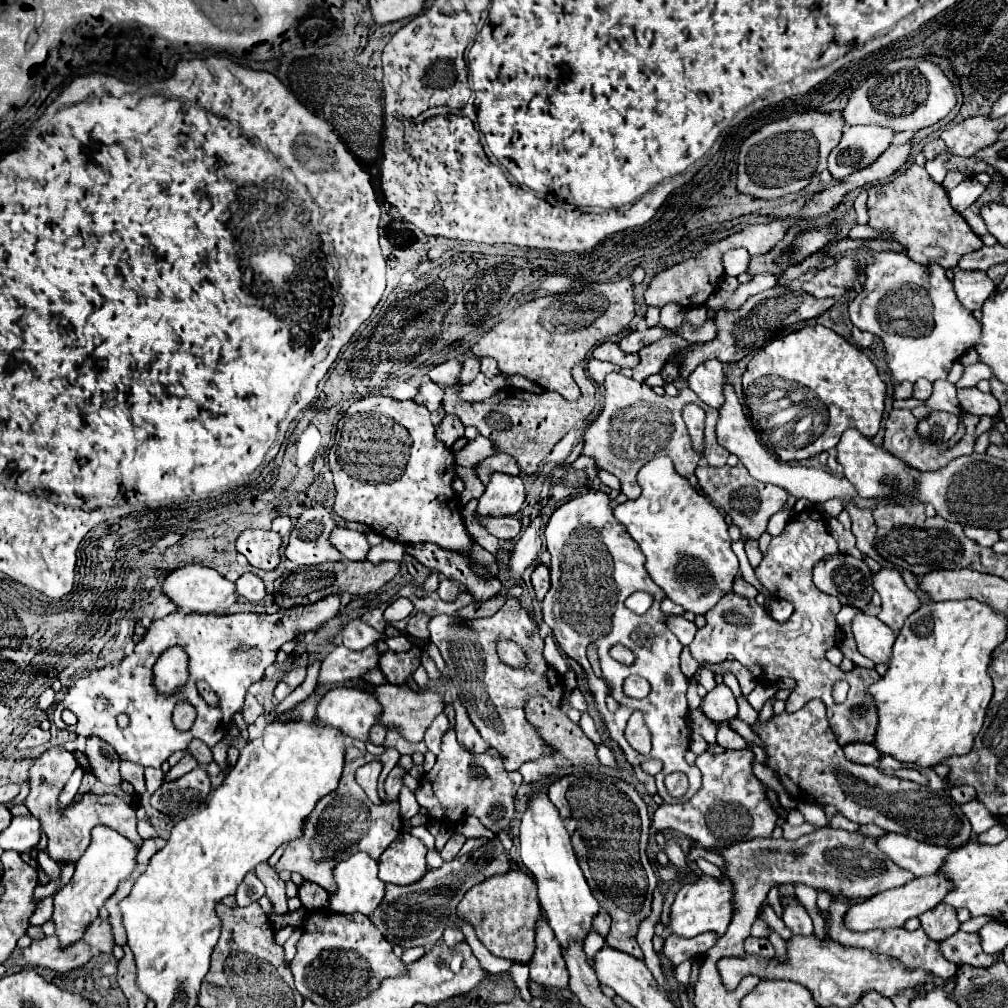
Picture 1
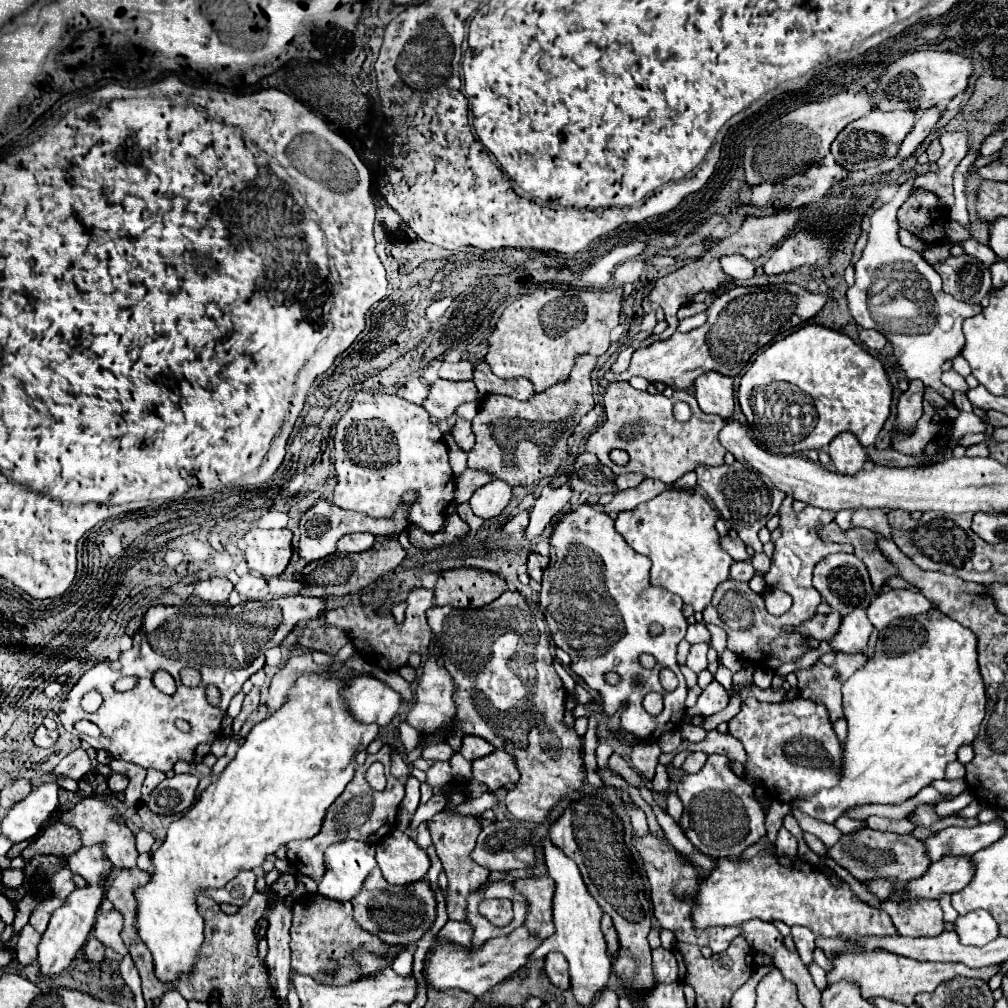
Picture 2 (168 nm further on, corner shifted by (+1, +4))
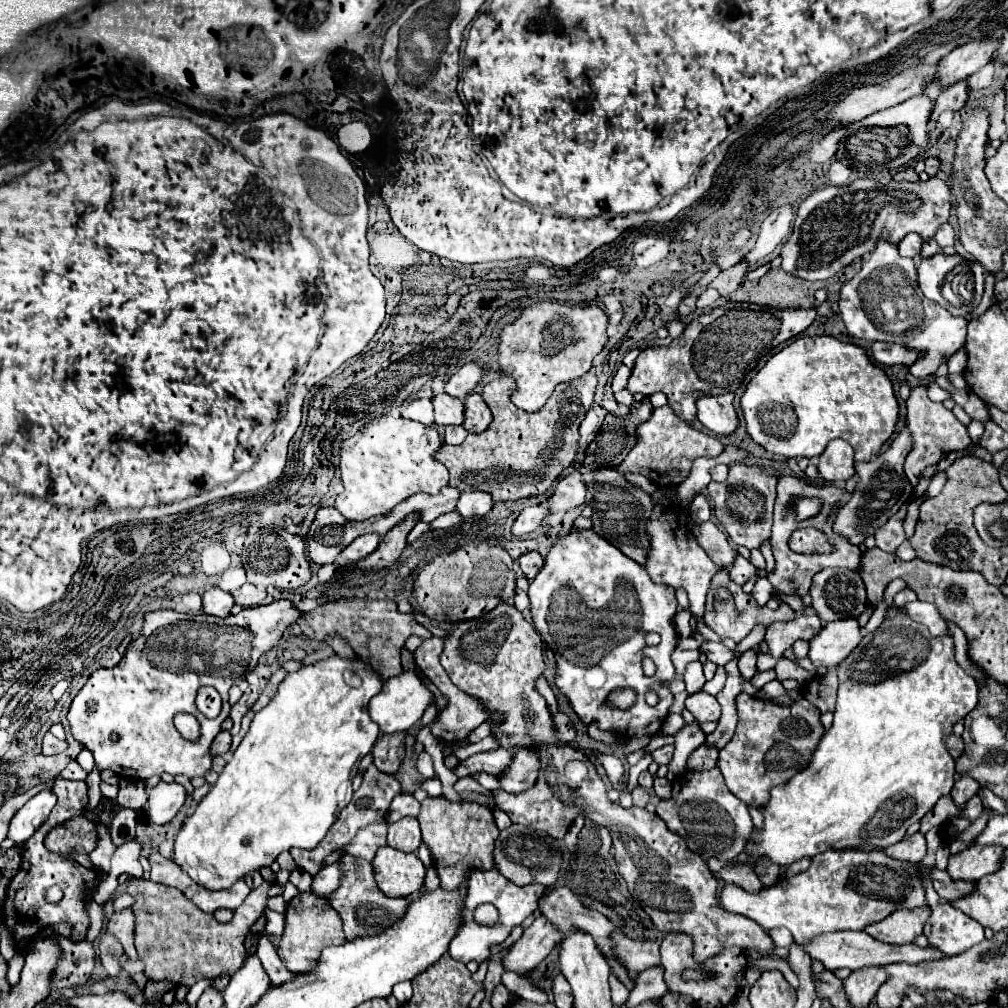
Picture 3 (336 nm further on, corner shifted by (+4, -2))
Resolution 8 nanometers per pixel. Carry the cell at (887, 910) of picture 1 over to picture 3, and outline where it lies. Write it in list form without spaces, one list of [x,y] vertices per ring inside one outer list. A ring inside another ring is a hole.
[[[973,846],[959,854],[951,854],[947,872],[953,880],[977,882],[979,878],[999,868],[1001,856],[1003,856],[1001,846]]]

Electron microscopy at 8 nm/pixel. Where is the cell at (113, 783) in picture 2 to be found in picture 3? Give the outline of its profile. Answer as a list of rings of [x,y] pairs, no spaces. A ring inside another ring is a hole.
[[[119,780],[119,794],[117,794],[117,804],[123,808],[133,808],[139,810],[147,802],[145,794],[145,784],[143,782],[133,782],[133,780]]]

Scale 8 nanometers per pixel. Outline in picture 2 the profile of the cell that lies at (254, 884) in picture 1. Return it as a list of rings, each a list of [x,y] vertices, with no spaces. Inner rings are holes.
[[[240,872],[232,882],[228,882],[224,888],[214,888],[214,890],[204,890],[208,898],[212,898],[216,904],[234,904],[234,906],[244,906],[250,896],[254,894],[254,882],[256,876],[254,872]]]

